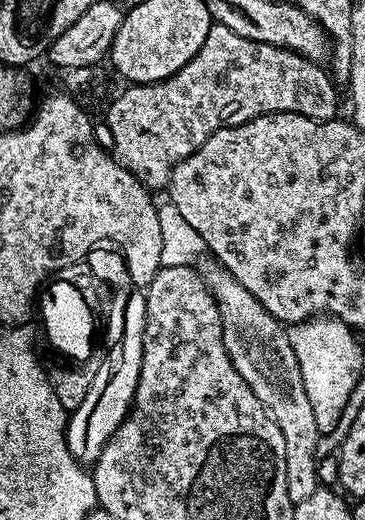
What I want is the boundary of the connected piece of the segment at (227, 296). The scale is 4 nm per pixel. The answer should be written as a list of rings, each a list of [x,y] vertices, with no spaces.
[[[207,258],[198,265],[197,271],[219,307],[223,319],[223,345],[232,366],[241,374],[249,390],[253,390],[271,420],[277,422],[281,438],[285,438],[285,482],[291,503],[305,502],[309,494],[321,487],[317,478],[321,433],[313,418],[312,403],[305,394],[304,379],[289,344],[287,328],[275,320],[273,314],[269,314],[269,310],[265,310],[265,306],[261,306],[261,302],[257,302],[257,298],[253,298],[253,294],[249,294],[249,290],[245,290],[245,286],[241,286],[222,264]]]

